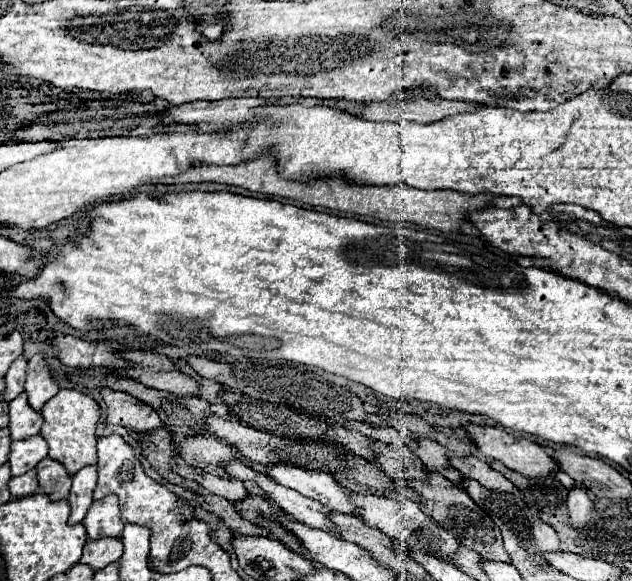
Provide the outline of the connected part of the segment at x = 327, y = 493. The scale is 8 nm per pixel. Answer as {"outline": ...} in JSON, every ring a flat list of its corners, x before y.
{"outline":[[274,464,266,466,264,472,276,480,278,484,292,488,312,500,322,502,324,506,332,508,334,512,344,512,344,514,354,514,354,504,348,500,348,490,338,486,334,478,326,472,318,470,300,470,288,464]]}

